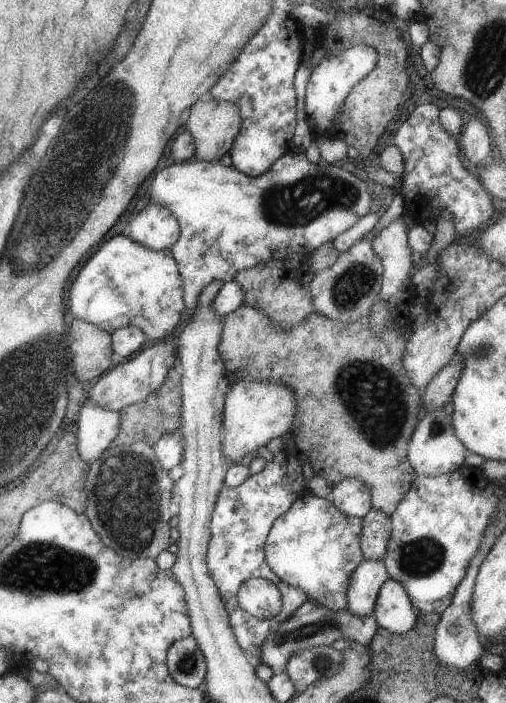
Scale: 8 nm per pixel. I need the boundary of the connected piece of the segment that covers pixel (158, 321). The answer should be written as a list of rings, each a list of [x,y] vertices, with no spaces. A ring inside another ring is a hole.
[[[114,236],[102,242],[88,262],[74,278],[68,296],[68,310],[75,319],[80,319],[113,333],[120,327],[139,328],[150,340],[172,339],[182,312],[186,308],[183,299],[183,280],[180,276],[171,249],[154,250],[132,240],[130,237]]]

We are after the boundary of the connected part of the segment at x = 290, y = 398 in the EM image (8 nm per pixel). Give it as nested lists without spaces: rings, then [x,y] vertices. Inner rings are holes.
[[[240,380],[230,386],[223,408],[224,436],[221,442],[230,464],[239,464],[246,454],[256,454],[256,450],[268,444],[272,438],[286,434],[292,428],[296,409],[294,391],[278,381]]]

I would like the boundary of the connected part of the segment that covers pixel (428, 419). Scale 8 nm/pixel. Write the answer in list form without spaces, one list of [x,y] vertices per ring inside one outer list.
[[[438,409],[422,413],[411,439],[408,441],[407,457],[418,477],[420,475],[437,477],[454,472],[464,466],[466,449],[462,441],[458,440],[455,435],[450,416],[446,415],[444,409]]]

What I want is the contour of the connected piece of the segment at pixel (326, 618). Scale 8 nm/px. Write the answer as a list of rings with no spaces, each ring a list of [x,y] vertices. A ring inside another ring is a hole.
[[[307,600],[293,612],[292,616],[289,616],[289,619],[280,623],[279,627],[264,639],[259,654],[260,663],[268,665],[270,668],[286,668],[289,658],[296,655],[297,652],[319,646],[330,646],[340,637],[346,637],[364,646],[369,646],[372,638],[377,635],[379,627],[372,615],[359,617],[353,615],[347,608],[333,611]]]

